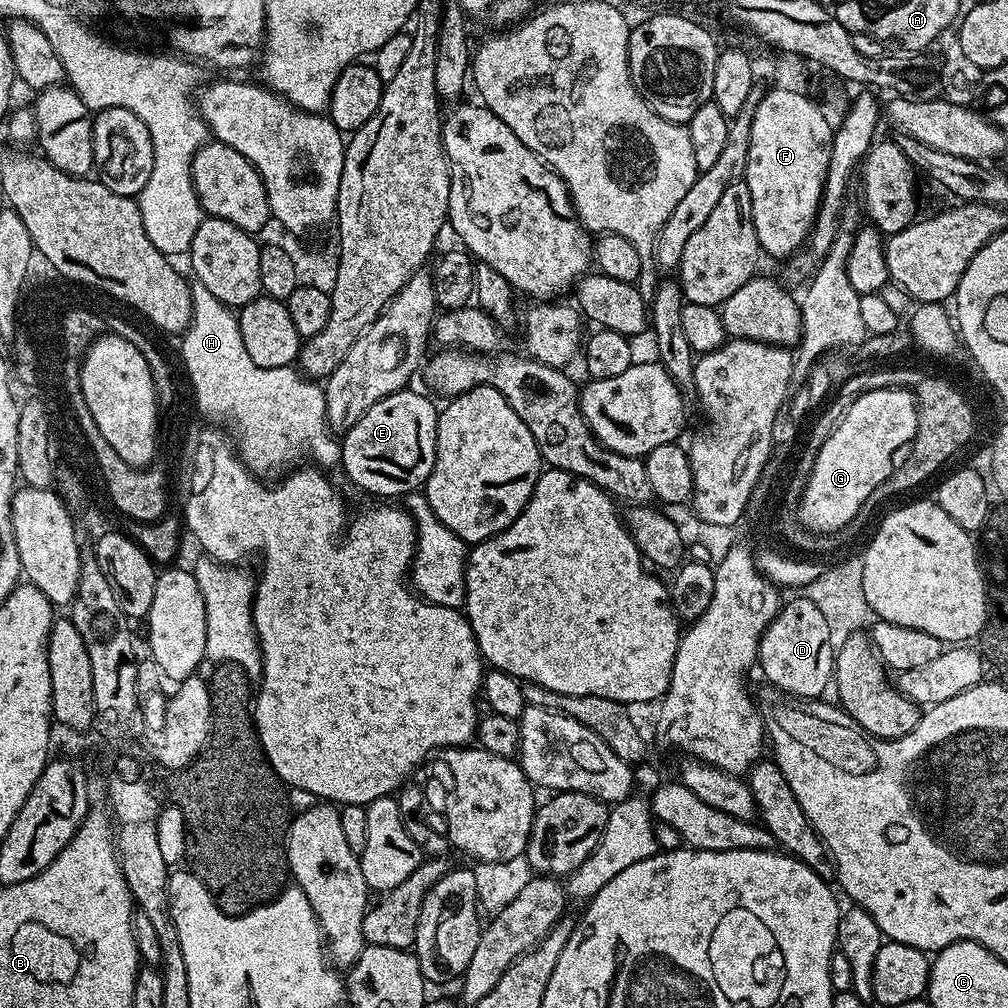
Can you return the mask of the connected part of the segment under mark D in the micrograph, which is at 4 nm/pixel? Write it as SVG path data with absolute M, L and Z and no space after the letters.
M800 594L797 595L797 600L792 600L781 607L780 613L774 618L774 622L770 622L770 626L762 634L760 639L760 655L758 657L758 668L759 671L764 671L764 676L773 684L774 687L780 688L779 690L783 695L786 696L798 696L802 700L810 700L813 698L823 697L825 694L824 691L829 691L830 685L834 680L834 649L832 643L830 642L830 626L826 626L826 617L822 615L822 610L818 610L818 606L814 606L814 602L810 602L807 596Z

